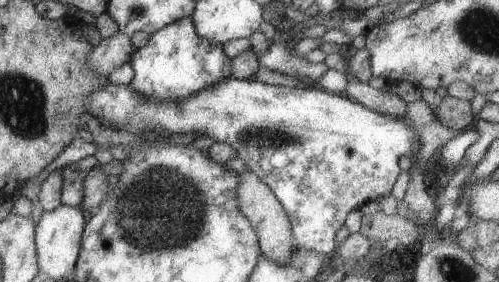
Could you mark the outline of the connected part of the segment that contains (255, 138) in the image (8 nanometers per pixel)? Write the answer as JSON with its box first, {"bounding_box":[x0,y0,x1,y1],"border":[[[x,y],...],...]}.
{"bounding_box":[84,76,421,256],"border":[[[230,76],[230,78],[221,80],[211,87],[206,87],[201,91],[195,92],[195,95],[185,96],[184,99],[180,99],[177,103],[171,103],[170,101],[159,103],[154,99],[145,99],[130,85],[118,86],[108,82],[107,86],[104,85],[101,89],[86,96],[84,104],[89,113],[92,113],[96,118],[102,119],[114,129],[124,129],[125,131],[140,134],[156,132],[164,138],[170,137],[171,134],[188,134],[188,132],[192,132],[192,134],[209,136],[213,141],[219,143],[229,144],[237,152],[236,157],[240,158],[240,160],[244,160],[247,168],[270,187],[270,190],[276,195],[280,204],[284,207],[291,224],[293,239],[296,242],[297,248],[304,251],[322,253],[327,256],[331,256],[331,254],[336,251],[336,232],[344,226],[346,216],[348,216],[352,210],[359,209],[363,203],[377,201],[381,197],[390,195],[392,188],[394,188],[394,184],[398,183],[398,178],[402,171],[398,166],[400,156],[411,156],[414,151],[418,151],[421,148],[421,139],[419,138],[417,130],[413,127],[413,124],[406,119],[376,112],[374,109],[366,108],[363,104],[354,101],[350,97],[344,95],[339,96],[338,93],[318,90],[318,88],[310,88],[304,85],[296,88],[269,85],[258,81],[255,77],[246,80],[235,79]]]}

